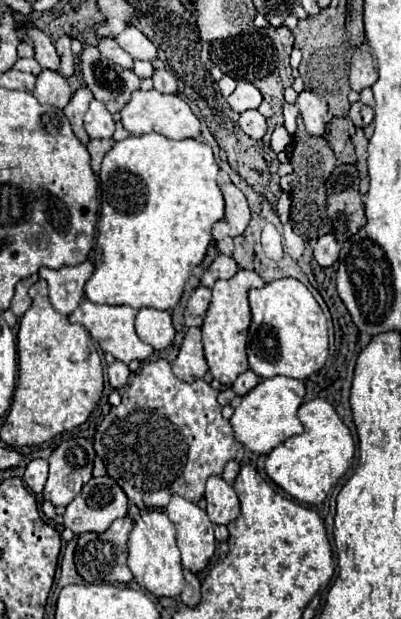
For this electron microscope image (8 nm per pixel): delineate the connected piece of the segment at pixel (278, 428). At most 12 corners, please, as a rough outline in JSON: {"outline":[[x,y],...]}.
{"outline":[[262,379],[230,423],[256,455],[302,431],[300,379]]}

